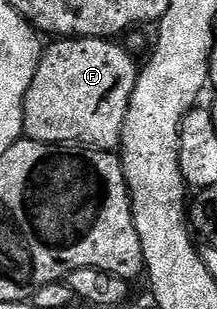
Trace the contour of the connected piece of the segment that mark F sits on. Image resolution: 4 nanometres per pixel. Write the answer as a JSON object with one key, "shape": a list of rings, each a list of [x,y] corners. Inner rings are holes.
{"shape":[[[66,36],[61,40],[54,42],[45,47],[42,51],[42,59],[36,68],[36,76],[32,76],[32,84],[28,88],[28,96],[24,100],[24,120],[22,121],[22,129],[25,137],[30,138],[34,142],[48,142],[51,144],[81,144],[86,148],[95,150],[109,150],[111,152],[119,149],[122,140],[122,129],[124,128],[124,116],[128,116],[128,104],[132,100],[132,92],[136,88],[136,80],[138,79],[139,63],[134,63],[134,58],[122,46],[117,46],[117,41],[108,38],[80,38],[77,36]]]}

